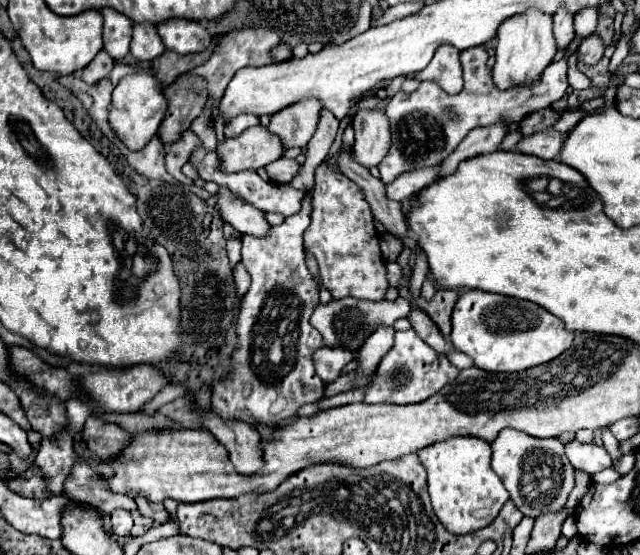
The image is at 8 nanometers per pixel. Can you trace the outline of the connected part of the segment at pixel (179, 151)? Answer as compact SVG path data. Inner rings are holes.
M184 134L182 140L176 142L176 144L172 144L170 150L166 152L166 168L168 168L168 172L170 172L178 182L182 182L182 184L192 184L192 180L182 174L182 166L190 160L192 152L194 152L196 148L200 148L200 146L202 146L202 140L200 140L196 134Z

